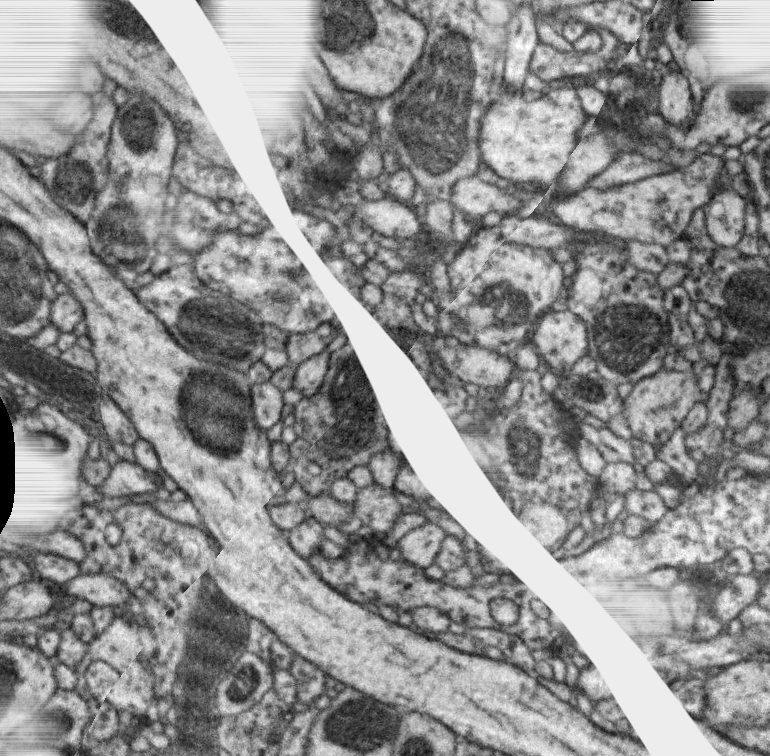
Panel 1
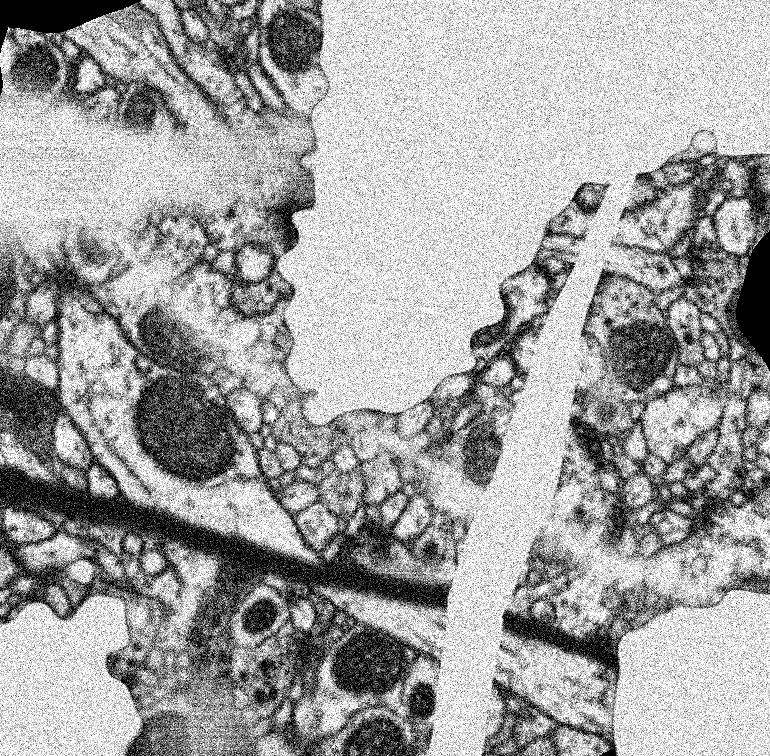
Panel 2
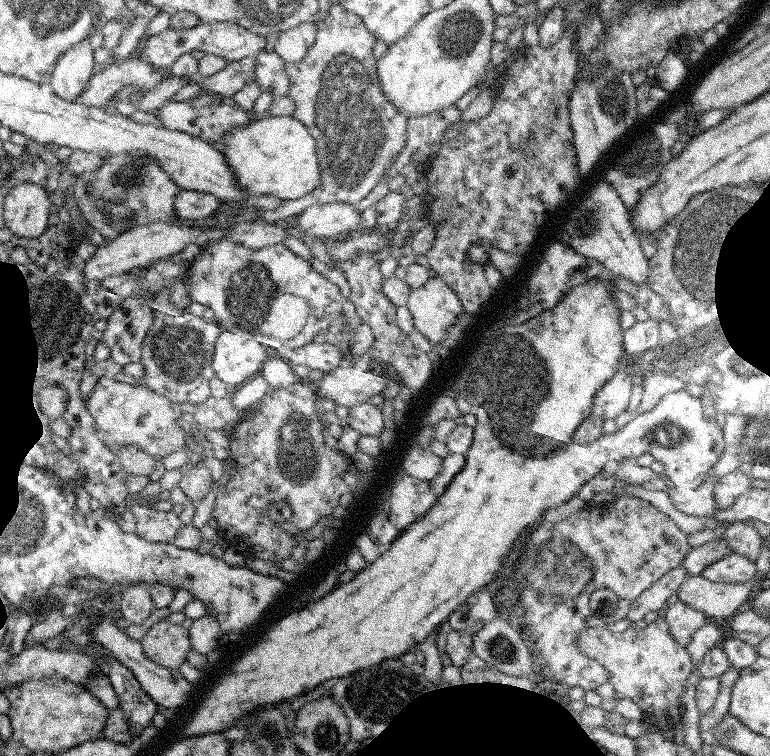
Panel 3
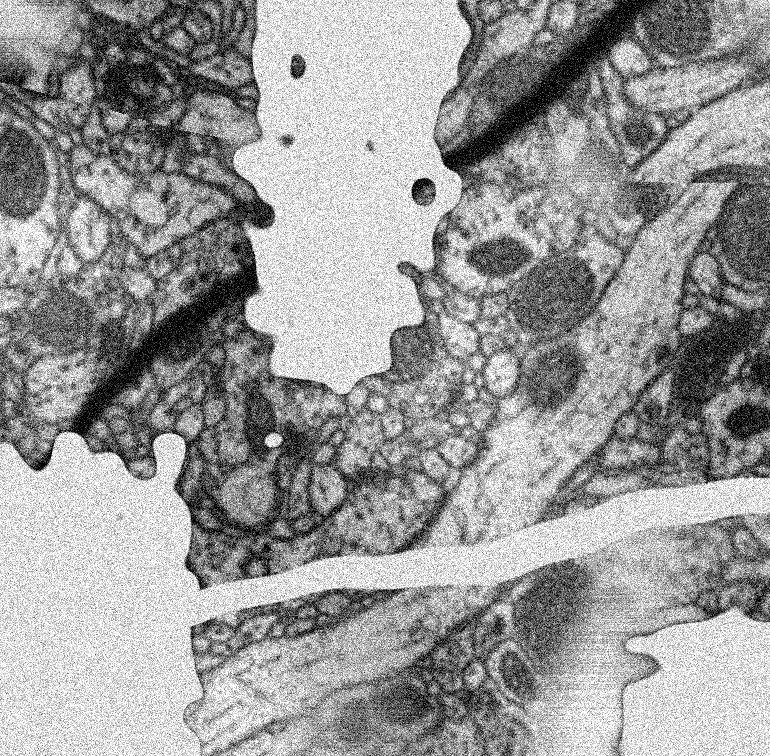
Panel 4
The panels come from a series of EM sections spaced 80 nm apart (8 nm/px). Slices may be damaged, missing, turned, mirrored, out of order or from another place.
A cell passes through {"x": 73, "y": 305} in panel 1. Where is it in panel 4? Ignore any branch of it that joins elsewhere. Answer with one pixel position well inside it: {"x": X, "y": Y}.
{"x": 704, "y": 270}

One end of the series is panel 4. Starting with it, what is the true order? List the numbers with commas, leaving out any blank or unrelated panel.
4, 1, 2, 3

